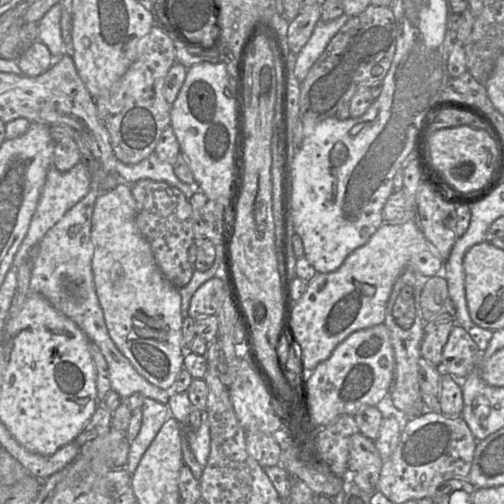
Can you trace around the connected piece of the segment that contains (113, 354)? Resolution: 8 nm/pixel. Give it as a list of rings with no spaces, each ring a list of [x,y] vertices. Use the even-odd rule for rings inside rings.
[[[90,156],[81,162],[88,168],[91,185],[88,194],[73,206],[52,228],[48,230],[38,247],[30,280],[30,293],[39,293],[50,304],[71,319],[101,350],[109,369],[111,390],[123,399],[133,393],[141,393],[167,405],[171,391],[152,385],[140,375],[130,361],[120,352],[109,336],[103,311],[94,285],[92,260],[94,244],[92,241],[92,217],[100,192],[100,183],[107,176],[99,162]]]

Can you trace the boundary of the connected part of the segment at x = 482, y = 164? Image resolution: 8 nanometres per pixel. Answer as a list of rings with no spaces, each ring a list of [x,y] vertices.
[[[464,125],[431,132],[426,154],[430,167],[443,182],[461,194],[469,194],[488,181],[496,165],[498,151],[487,131]]]

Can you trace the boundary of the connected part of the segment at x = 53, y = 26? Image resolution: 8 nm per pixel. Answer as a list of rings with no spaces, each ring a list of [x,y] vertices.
[[[62,3],[53,5],[38,22],[38,40],[49,49],[52,57],[61,57],[67,53],[67,47],[61,36]]]

